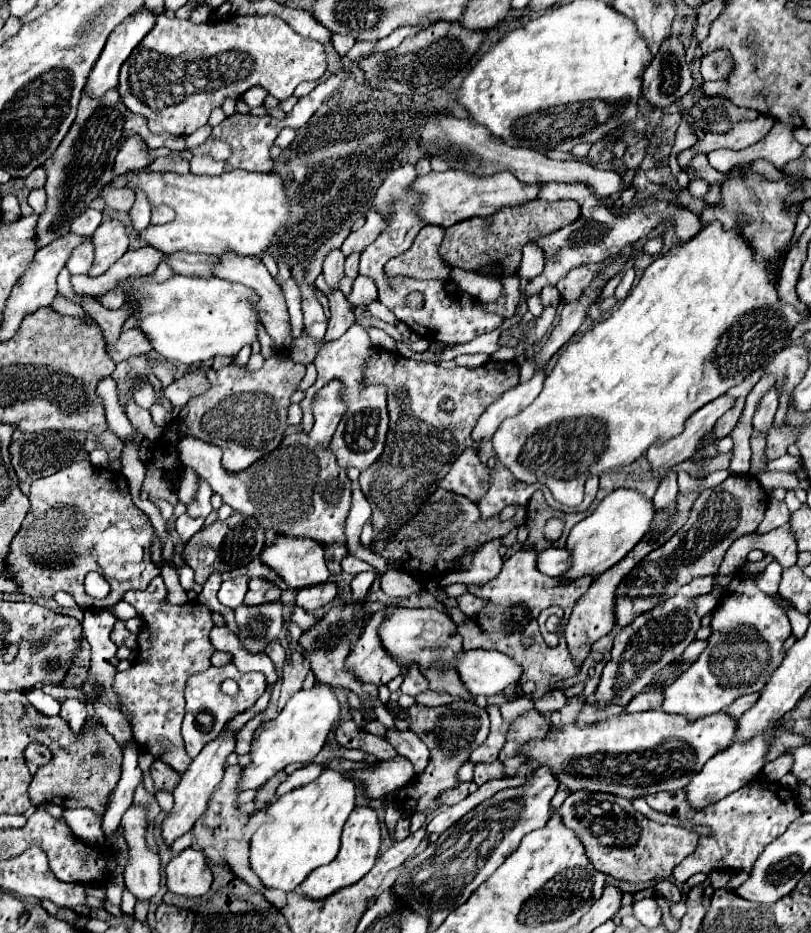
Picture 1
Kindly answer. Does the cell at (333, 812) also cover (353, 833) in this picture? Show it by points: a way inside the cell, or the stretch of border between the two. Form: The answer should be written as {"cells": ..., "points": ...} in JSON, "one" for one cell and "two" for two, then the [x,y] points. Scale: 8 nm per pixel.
{"cells":"two","points":[[314,871],[314,869],[320,868],[322,865],[328,865],[338,856],[344,825],[355,808]]}

